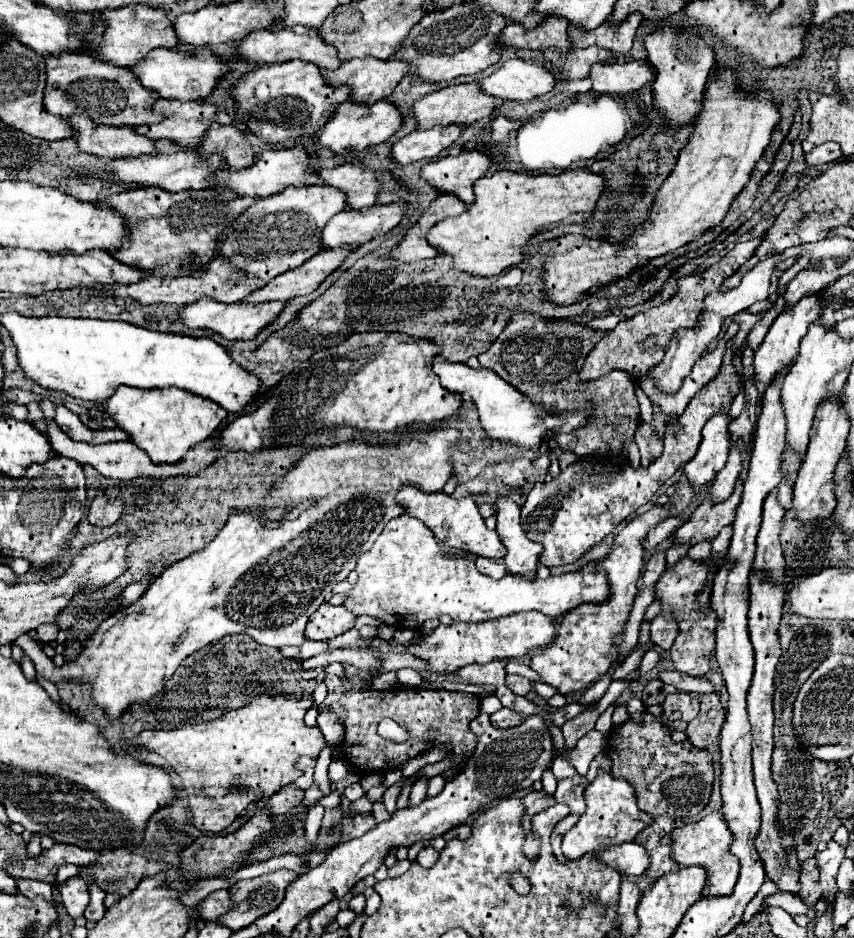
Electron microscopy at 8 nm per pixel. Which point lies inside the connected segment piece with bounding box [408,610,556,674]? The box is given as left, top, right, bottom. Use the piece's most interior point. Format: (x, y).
(449, 647)

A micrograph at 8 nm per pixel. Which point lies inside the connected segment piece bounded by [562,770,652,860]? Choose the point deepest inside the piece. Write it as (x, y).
(612, 817)

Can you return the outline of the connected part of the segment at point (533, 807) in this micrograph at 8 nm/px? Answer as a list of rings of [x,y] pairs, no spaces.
[[[540,792],[526,794],[520,802],[524,804],[524,816],[522,816],[522,826],[524,826],[524,828],[528,828],[528,826],[530,826],[530,818],[532,818],[534,814],[538,814],[540,810],[546,810],[548,806],[556,804],[556,802],[554,802],[554,798],[548,798],[548,796],[540,794]]]

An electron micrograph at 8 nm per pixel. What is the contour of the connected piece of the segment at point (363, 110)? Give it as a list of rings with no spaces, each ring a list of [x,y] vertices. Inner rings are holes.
[[[342,102],[334,116],[326,122],[326,126],[316,134],[316,140],[320,142],[320,146],[330,148],[334,154],[344,154],[346,150],[364,150],[368,146],[374,144],[382,144],[386,142],[402,124],[402,116],[396,110],[396,106],[392,106],[390,102],[376,102],[370,106],[358,106],[354,102]]]

